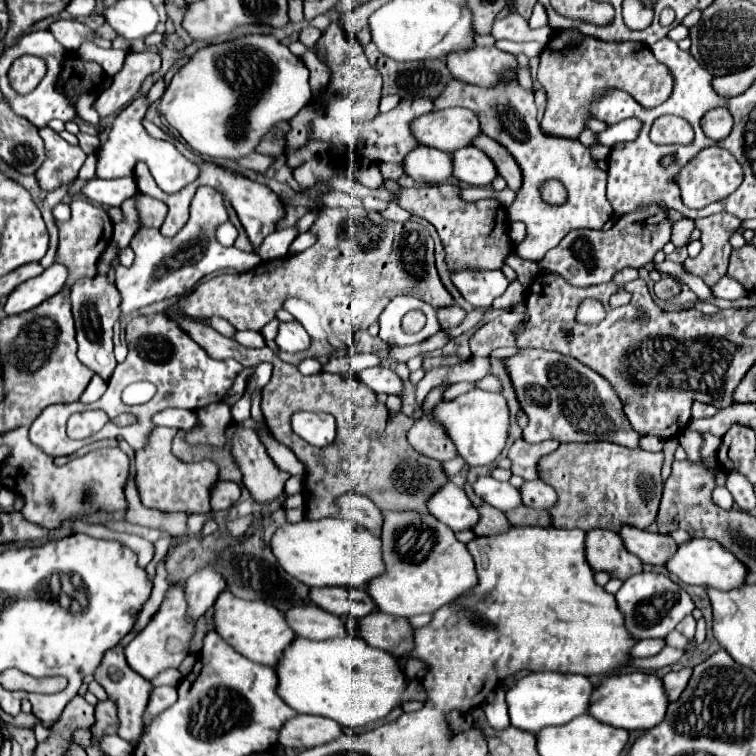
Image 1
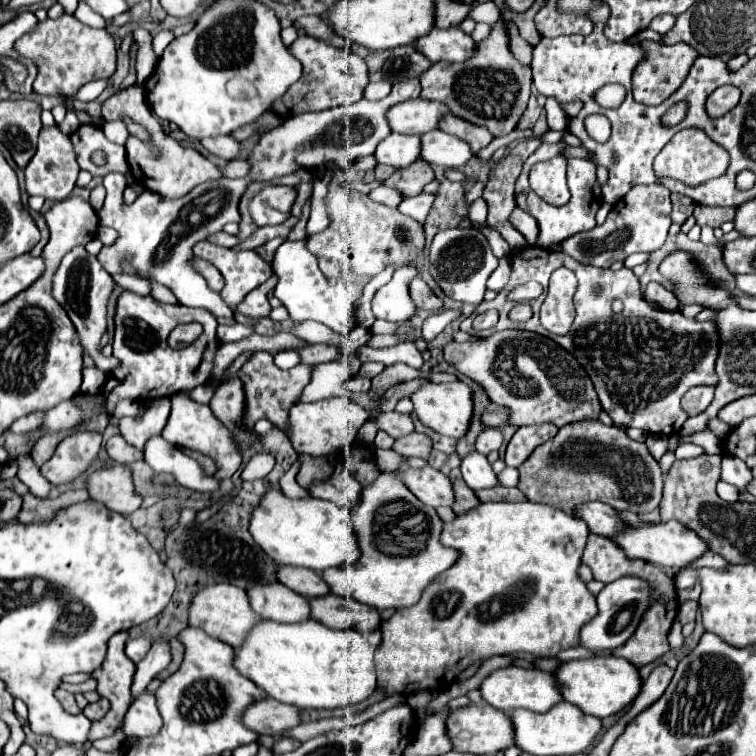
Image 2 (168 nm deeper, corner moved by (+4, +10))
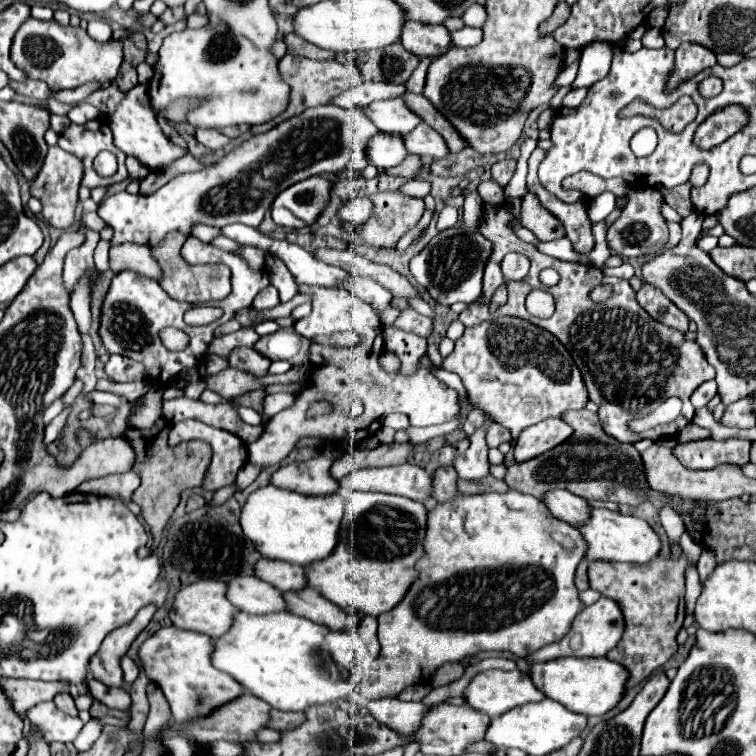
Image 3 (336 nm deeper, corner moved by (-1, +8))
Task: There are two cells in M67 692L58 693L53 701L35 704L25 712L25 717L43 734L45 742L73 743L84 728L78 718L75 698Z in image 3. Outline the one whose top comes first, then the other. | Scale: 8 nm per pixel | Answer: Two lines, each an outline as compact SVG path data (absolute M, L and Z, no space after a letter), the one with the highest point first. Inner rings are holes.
M68 691L58 693L53 698L53 702L56 704L56 707L62 710L62 712L65 712L65 714L69 714L72 717L78 717L79 710L76 709L75 698L70 695Z
M53 701L35 704L24 716L39 729L48 745L51 742L73 743L84 728L84 722L80 718L65 714Z

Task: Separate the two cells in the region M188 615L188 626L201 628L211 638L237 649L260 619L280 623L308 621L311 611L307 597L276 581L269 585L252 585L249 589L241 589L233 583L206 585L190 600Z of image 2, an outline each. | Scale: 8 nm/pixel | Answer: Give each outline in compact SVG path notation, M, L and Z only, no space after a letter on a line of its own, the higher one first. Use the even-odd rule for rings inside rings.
M280 582L252 585L246 589L253 613L260 619L280 623L308 621L311 618L309 601Z
M233 583L206 585L205 589L199 590L190 600L188 615L188 626L201 628L211 638L221 640L234 649L241 646L249 630L260 621L259 615L253 613L249 604L246 589L241 589Z

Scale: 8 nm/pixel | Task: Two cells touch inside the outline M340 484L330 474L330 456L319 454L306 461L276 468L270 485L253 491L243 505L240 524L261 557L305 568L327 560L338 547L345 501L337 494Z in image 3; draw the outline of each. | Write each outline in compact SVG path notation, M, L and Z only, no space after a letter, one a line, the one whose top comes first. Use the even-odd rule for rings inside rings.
M319 454L306 461L294 462L276 468L271 484L306 496L337 495L338 480L330 474L330 456Z
M270 483L247 497L240 515L240 524L245 536L253 541L261 557L307 568L329 559L338 547L344 503L340 494L306 496Z

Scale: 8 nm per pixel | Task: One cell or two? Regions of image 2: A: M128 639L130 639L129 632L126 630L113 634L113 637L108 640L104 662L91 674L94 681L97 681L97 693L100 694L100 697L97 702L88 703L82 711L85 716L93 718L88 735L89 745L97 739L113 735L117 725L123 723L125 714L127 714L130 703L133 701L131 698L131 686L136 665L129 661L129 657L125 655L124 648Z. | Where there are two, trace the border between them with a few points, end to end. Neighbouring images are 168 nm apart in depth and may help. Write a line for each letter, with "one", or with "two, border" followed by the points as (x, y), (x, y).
A: two, border (100, 697), (103, 696), (108, 701), (109, 708), (103, 716), (93, 719)

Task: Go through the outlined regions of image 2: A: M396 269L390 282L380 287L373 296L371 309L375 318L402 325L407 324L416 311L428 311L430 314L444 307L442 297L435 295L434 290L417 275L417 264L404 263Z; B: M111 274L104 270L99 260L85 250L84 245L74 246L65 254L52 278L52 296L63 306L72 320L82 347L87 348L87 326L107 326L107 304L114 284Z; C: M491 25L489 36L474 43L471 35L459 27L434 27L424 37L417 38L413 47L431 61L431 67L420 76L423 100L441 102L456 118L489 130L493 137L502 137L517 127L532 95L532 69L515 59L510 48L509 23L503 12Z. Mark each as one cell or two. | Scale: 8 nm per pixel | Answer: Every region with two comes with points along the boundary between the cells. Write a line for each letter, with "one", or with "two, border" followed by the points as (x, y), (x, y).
A: two, border (417, 276), (415, 275), (407, 284), (408, 295), (416, 310)
B: one
C: two, border (476, 43), (472, 54), (463, 61), (436, 62), (432, 64)

